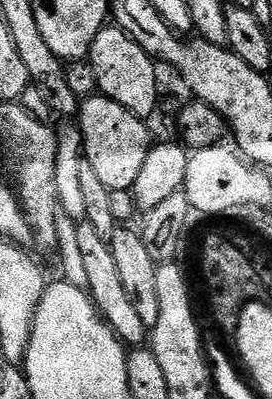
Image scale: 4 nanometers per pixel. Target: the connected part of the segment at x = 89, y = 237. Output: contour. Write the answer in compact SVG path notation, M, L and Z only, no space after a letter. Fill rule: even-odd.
M83 221L78 227L80 253L84 259L84 268L88 272L88 284L85 289L94 307L98 309L107 326L113 330L118 341L130 348L142 348L148 342L148 327L140 315L136 313L136 304L132 304L132 296L128 296L128 288L124 288L124 280L120 280L120 268L110 251L110 243L91 222Z

